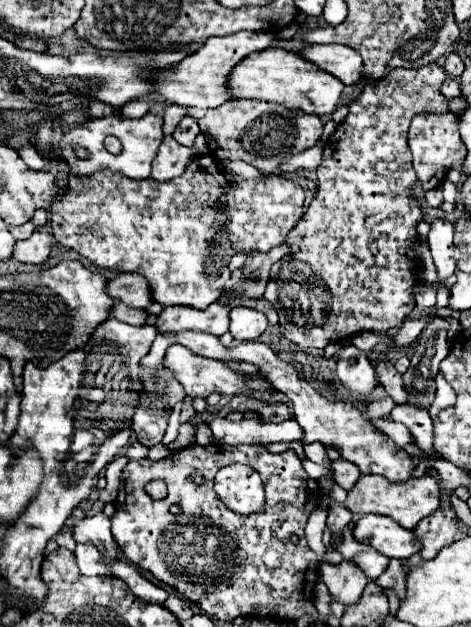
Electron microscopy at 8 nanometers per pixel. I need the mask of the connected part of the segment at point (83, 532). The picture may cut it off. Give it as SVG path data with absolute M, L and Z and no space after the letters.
M97 513L93 517L81 519L73 525L73 535L77 543L91 543L95 545L105 559L105 565L113 565L121 559L121 549L111 535L111 521L103 513Z

